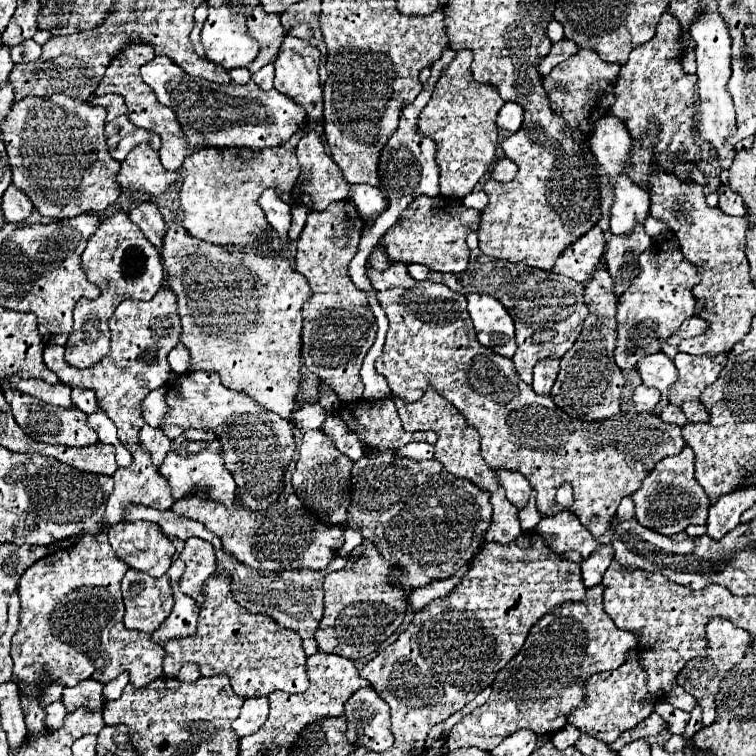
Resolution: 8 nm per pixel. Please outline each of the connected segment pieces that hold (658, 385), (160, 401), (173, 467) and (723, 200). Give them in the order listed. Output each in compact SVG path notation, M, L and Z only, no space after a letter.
M655 353L645 357L645 361L637 365L637 371L645 385L651 385L661 392L661 401L653 411L656 416L659 416L661 410L669 403L669 389L677 381L677 367L669 357L665 357L665 353Z
M163 385L159 389L153 389L143 401L143 417L145 417L145 423L151 427L159 427L161 421L165 419L165 413L169 411L169 407L165 405L165 393L167 393L167 387Z
M187 429L177 439L173 439L171 451L167 453L163 465L159 467L159 473L169 481L171 493L175 499L193 493L197 487L207 489L209 497L213 501L221 501L223 505L233 505L233 493L235 493L235 481L233 475L225 469L223 453L221 453L221 441L207 429Z
M721 171L721 187L719 187L719 209L727 215L745 215L747 213L747 205L745 201L741 201L741 197L737 193L733 193L733 189L729 189L729 171Z

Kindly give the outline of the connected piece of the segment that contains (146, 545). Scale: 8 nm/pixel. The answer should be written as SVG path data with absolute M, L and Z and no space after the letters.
M121 521L117 525L111 525L107 535L109 535L109 543L111 543L115 555L119 559L123 559L131 569L145 571L153 577L161 577L167 573L167 569L173 561L173 555L175 555L175 547L173 547L171 539L165 537L161 533L161 529L157 529L157 525L153 525L151 521L133 521L133 523Z

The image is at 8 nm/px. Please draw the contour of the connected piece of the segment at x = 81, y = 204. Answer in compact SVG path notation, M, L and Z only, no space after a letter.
M25 97L11 107L11 113L1 125L13 171L13 183L29 195L41 215L49 215L53 219L69 219L87 211L103 213L103 209L113 205L121 193L121 187L117 185L117 173L121 163L109 155L105 141L105 107L91 105L89 101L81 99L71 99L67 107L69 109L63 111L49 111L49 99Z

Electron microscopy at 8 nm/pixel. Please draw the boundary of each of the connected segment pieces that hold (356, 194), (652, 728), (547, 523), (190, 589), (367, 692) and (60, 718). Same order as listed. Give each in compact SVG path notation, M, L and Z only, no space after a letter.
M353 185L349 191L349 199L357 205L357 211L363 219L379 215L387 209L387 199L381 189L371 185Z
M651 713L645 721L641 721L641 723L635 725L633 729L625 731L625 733L611 745L611 749L613 749L613 751L619 751L621 747L625 747L627 743L631 743L631 741L635 741L635 739L641 739L641 737L649 737L649 735L661 733L665 727L667 727L667 723L661 721L661 717L659 717L657 713Z
M559 511L553 517L541 517L535 531L555 553L565 553L567 549L579 551L583 559L589 557L599 543L603 543L603 539L593 539L593 535L569 511Z
M191 537L189 541L185 541L185 547L183 547L179 559L185 563L185 573L179 581L179 589L185 591L185 595L193 597L195 605L201 609L201 605L203 605L201 589L203 589L205 581L209 579L209 575L213 577L213 573L215 573L213 545L203 539Z
M373 687L359 689L345 703L347 741L353 747L367 747L369 751L383 753L393 745L389 731L389 705L375 693Z
M55 701L55 703L47 705L45 711L47 711L47 719L45 719L47 729L49 729L49 731L61 729L61 725L63 725L63 721L65 721L65 715L67 715L63 701Z

